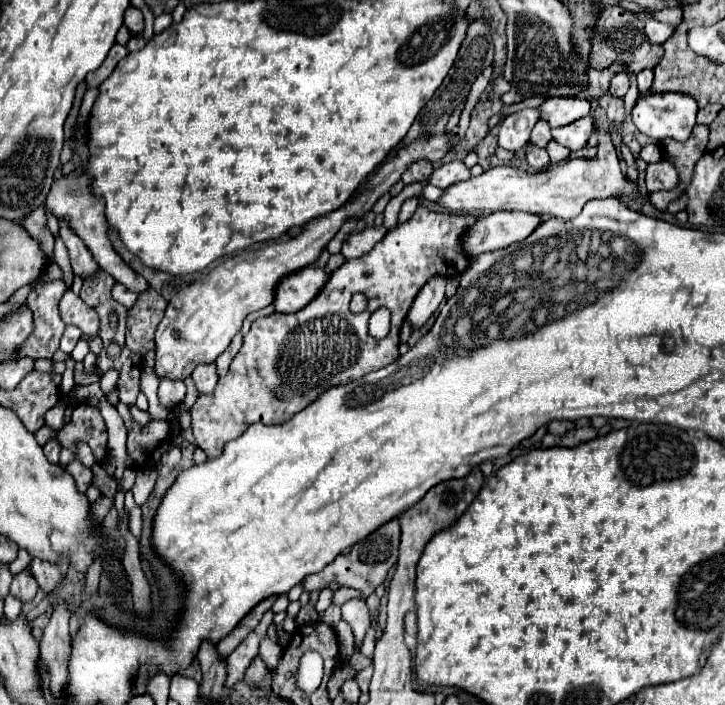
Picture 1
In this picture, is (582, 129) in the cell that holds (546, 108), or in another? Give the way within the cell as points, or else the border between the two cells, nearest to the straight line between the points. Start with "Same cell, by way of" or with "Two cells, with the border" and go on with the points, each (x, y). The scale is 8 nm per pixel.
Two cells, with the border (551, 129), (565, 127), (566, 125), (570, 125), (570, 123), (577, 121), (578, 119), (582, 119), (582, 117), (589, 116)

